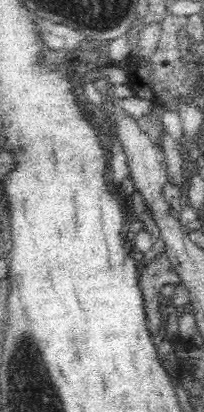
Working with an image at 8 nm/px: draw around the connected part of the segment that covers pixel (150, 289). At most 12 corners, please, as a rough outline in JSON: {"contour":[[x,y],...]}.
{"contour":[[163,252],[143,266],[138,281],[152,336],[161,331],[159,291],[179,274]]}

